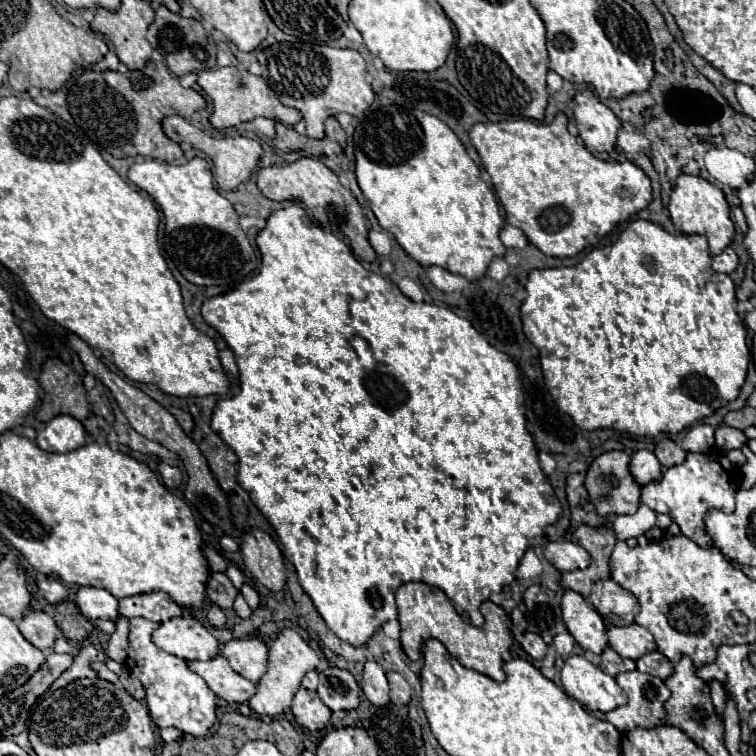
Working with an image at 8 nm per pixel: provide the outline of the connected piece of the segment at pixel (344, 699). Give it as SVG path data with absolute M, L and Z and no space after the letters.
M329 667L319 673L317 693L331 711L349 711L359 705L359 685L347 669Z

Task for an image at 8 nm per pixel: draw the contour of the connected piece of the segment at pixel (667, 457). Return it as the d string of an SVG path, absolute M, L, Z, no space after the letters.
M663 439L663 441L659 441L659 443L655 445L653 453L655 453L655 457L659 459L659 463L661 463L663 467L679 465L679 463L685 461L685 455L687 455L687 453L685 453L675 441L671 441L671 439Z

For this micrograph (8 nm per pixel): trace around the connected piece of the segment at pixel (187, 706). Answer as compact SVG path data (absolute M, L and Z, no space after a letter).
M143 617L131 619L129 631L129 651L125 665L127 669L145 685L147 707L153 723L157 727L175 727L193 737L203 737L209 733L215 723L215 693L207 687L207 683L193 671L187 669L187 661L179 659L163 649L159 649L151 641L151 633L157 623L147 621Z

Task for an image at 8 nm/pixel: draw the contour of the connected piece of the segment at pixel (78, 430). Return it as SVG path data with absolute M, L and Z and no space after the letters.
M57 415L41 433L37 433L35 441L43 451L67 453L85 443L85 429L71 415Z

